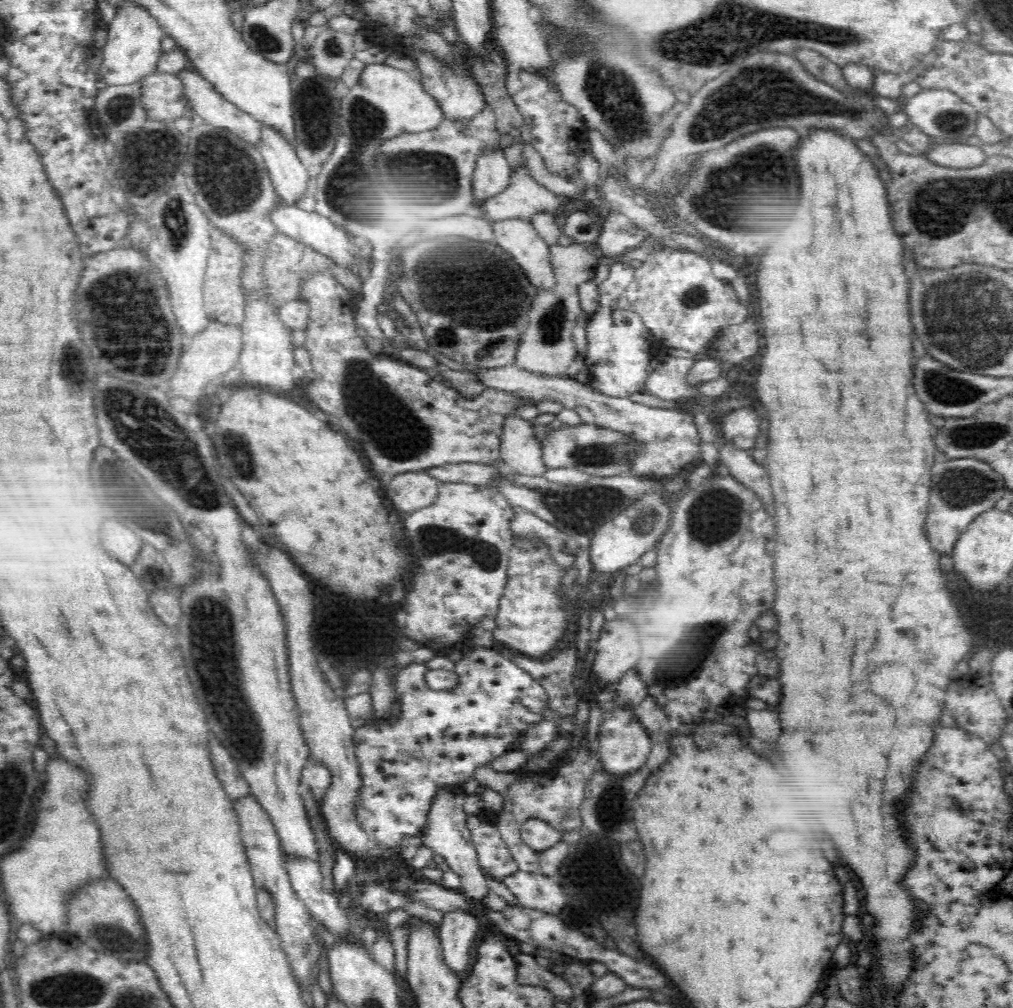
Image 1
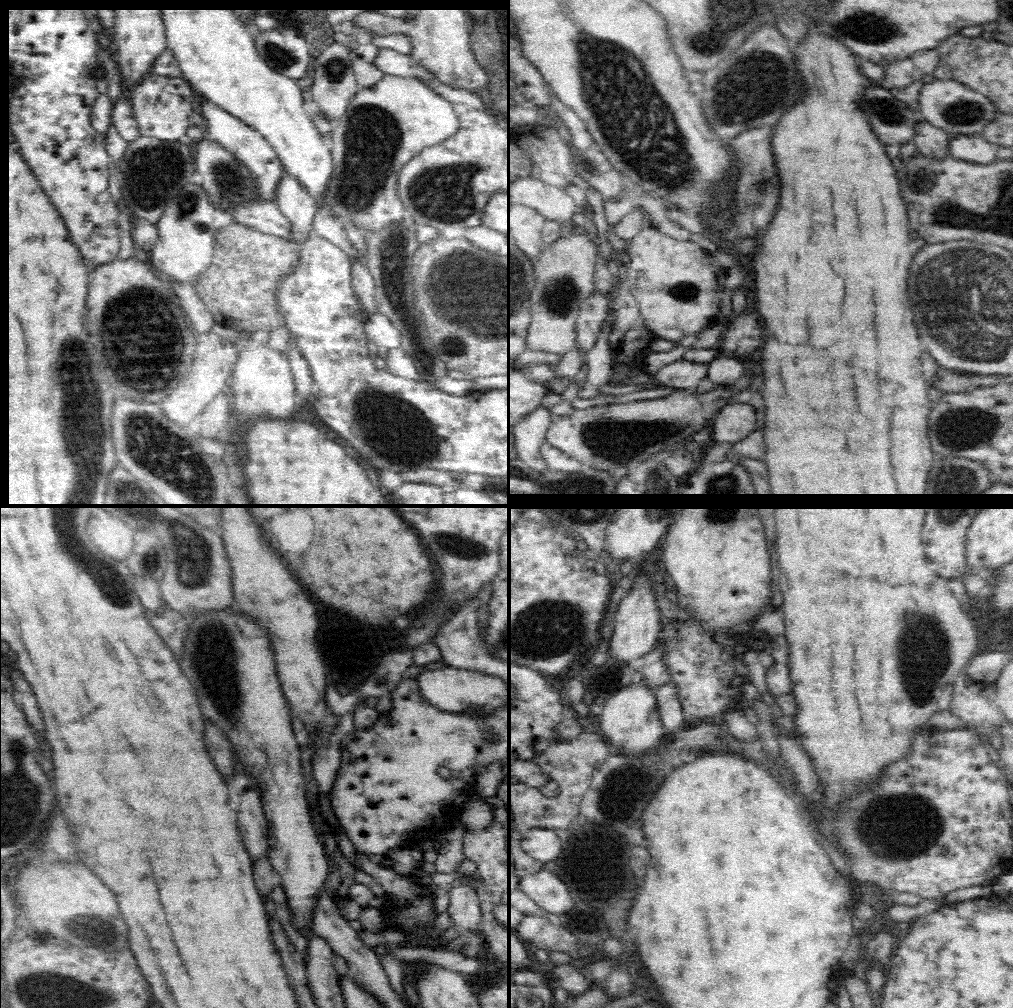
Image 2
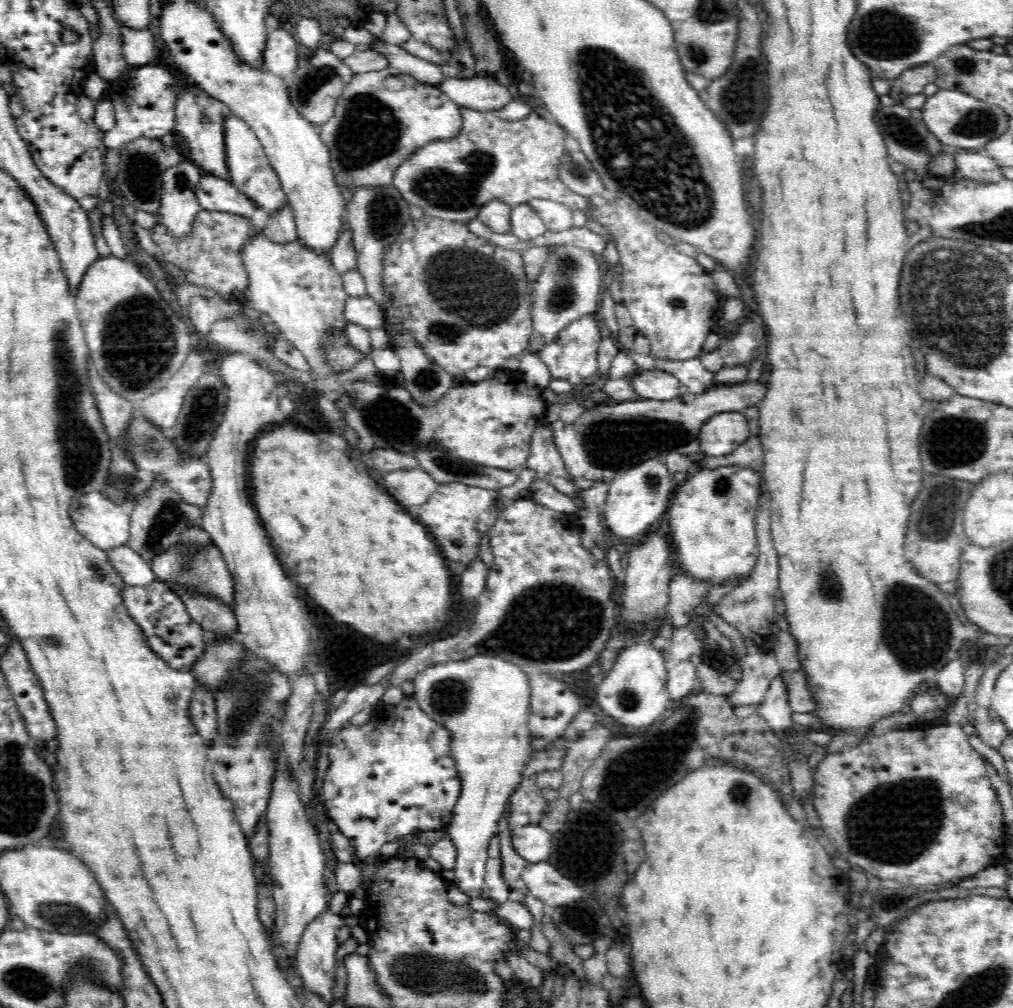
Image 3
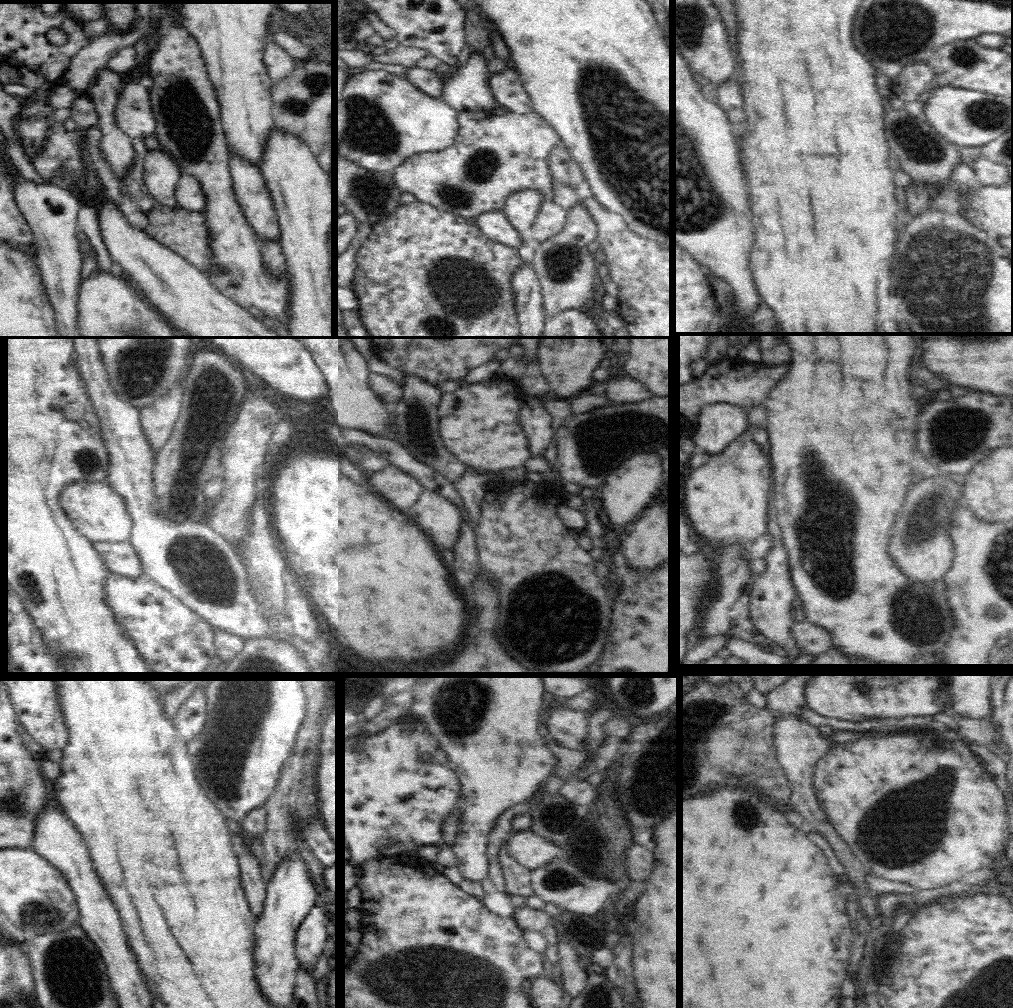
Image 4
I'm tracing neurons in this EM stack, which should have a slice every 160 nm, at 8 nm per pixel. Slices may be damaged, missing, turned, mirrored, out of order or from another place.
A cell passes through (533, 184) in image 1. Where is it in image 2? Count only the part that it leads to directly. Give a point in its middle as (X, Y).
(553, 203)

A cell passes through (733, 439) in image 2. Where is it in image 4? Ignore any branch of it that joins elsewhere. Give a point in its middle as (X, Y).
(719, 426)

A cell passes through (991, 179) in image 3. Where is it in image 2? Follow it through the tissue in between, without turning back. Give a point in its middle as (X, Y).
(967, 148)

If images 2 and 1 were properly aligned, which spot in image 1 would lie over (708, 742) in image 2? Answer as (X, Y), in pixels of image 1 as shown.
(704, 737)

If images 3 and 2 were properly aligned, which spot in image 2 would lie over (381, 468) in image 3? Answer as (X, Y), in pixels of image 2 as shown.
(389, 478)

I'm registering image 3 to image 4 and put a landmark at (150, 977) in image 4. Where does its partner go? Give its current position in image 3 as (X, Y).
(153, 969)

